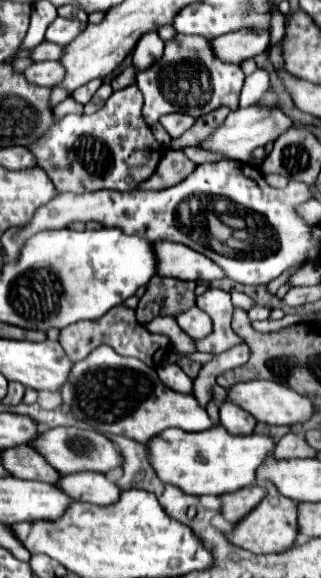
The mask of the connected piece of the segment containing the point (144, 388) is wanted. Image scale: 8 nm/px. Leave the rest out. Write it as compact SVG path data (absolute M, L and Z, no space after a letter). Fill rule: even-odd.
M100 346L86 360L76 362L60 394L64 408L72 412L76 420L90 424L98 432L122 434L142 444L148 444L166 428L202 432L216 426L206 408L202 408L192 394L170 390L152 366L146 366L142 360L120 356L108 346Z

